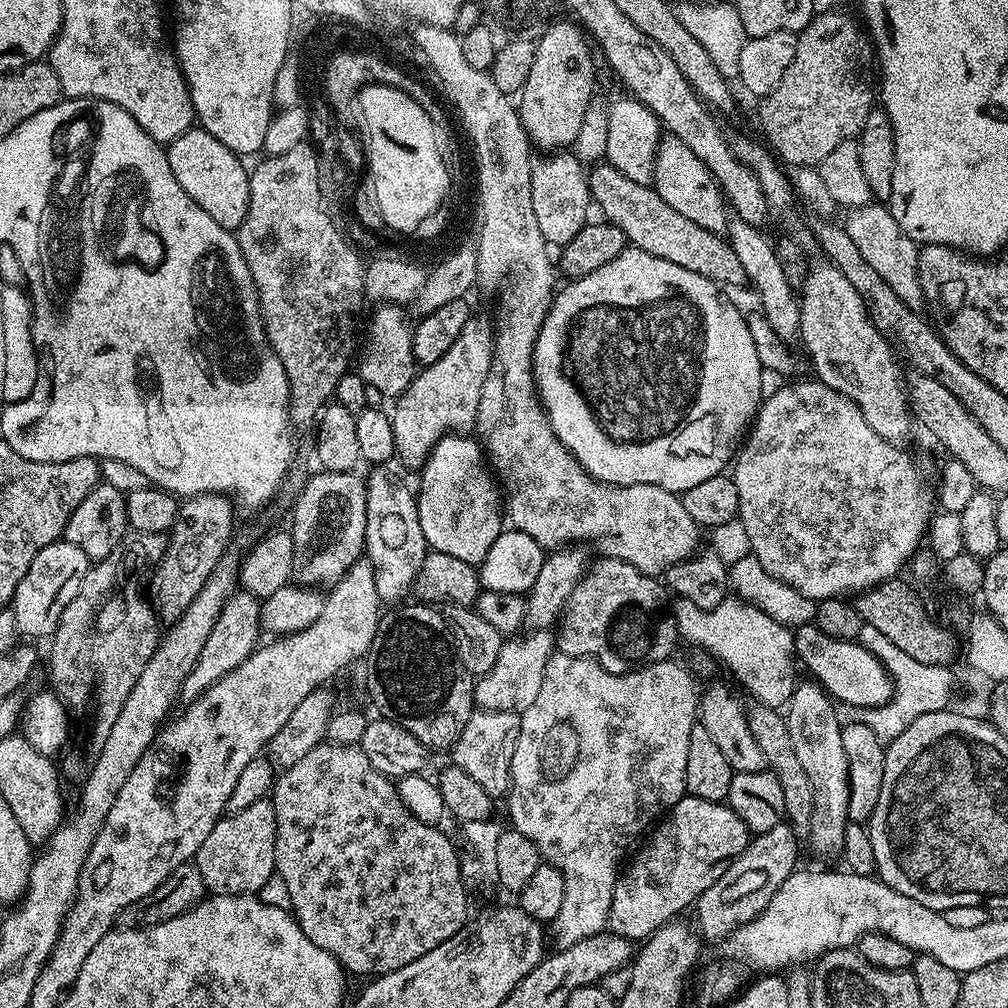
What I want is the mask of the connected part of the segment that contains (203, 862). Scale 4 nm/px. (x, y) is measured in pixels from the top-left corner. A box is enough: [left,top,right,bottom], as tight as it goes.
[194,798,276,896]

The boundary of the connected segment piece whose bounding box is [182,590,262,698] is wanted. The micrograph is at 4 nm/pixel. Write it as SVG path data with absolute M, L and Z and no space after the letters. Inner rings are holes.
M237 590L232 593L218 614L218 622L214 622L214 630L210 630L210 638L206 638L206 646L202 646L202 654L198 654L198 662L194 662L194 668L184 679L182 692L185 697L200 696L211 684L230 674L230 670L246 662L248 655L256 651L256 639L262 636L260 605L261 601L249 592Z

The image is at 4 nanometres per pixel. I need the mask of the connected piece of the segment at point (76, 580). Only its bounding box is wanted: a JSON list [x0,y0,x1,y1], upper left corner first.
[10,538,90,637]

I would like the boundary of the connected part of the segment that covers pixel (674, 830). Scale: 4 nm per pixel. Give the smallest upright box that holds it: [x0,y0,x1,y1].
[608,794,750,942]

